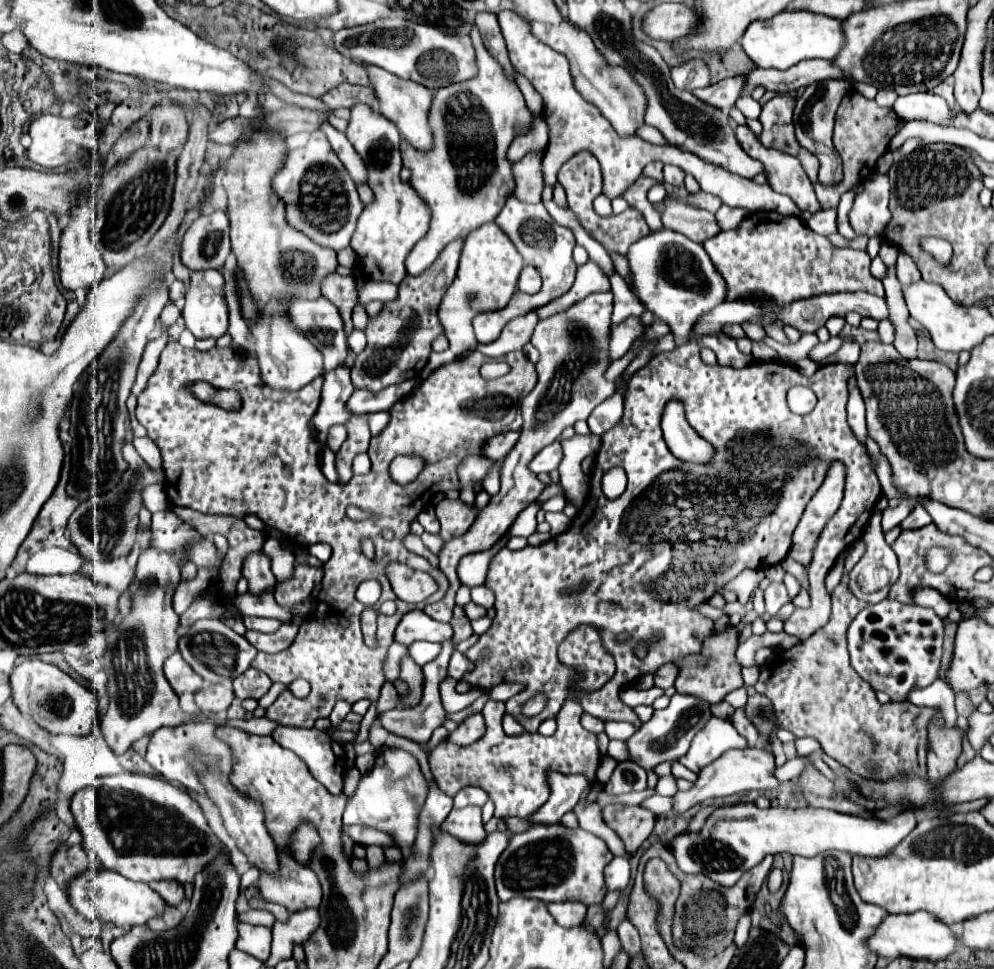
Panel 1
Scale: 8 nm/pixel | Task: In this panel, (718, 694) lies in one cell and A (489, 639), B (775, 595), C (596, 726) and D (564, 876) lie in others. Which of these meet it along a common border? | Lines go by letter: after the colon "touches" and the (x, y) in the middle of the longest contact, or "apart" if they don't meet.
A: touches (694, 652)
B: apart
C: apart
D: apart

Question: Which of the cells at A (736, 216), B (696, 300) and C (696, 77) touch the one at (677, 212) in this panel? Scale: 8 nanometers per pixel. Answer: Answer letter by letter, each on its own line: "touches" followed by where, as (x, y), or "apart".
A: touches (717, 221)
B: touches (683, 234)
C: apart

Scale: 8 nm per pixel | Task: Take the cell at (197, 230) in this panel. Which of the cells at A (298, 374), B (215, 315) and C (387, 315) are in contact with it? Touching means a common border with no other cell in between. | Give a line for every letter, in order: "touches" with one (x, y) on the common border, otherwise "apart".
A: touches (229, 231)
B: touches (204, 269)
C: apart

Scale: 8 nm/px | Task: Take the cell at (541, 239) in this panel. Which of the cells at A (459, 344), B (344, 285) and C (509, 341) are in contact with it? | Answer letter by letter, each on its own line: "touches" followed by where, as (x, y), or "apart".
A: touches (486, 312)
B: apart
C: touches (504, 327)

